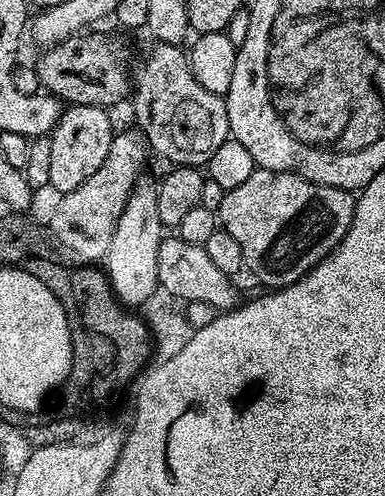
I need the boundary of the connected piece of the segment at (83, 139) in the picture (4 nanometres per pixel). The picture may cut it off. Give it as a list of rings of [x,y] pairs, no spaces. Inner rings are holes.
[[[68,105],[62,111],[53,131],[49,133],[51,138],[51,178],[49,188],[64,194],[83,186],[99,166],[107,159],[107,150],[111,150],[111,142],[115,135],[113,120],[110,113],[99,106]]]

